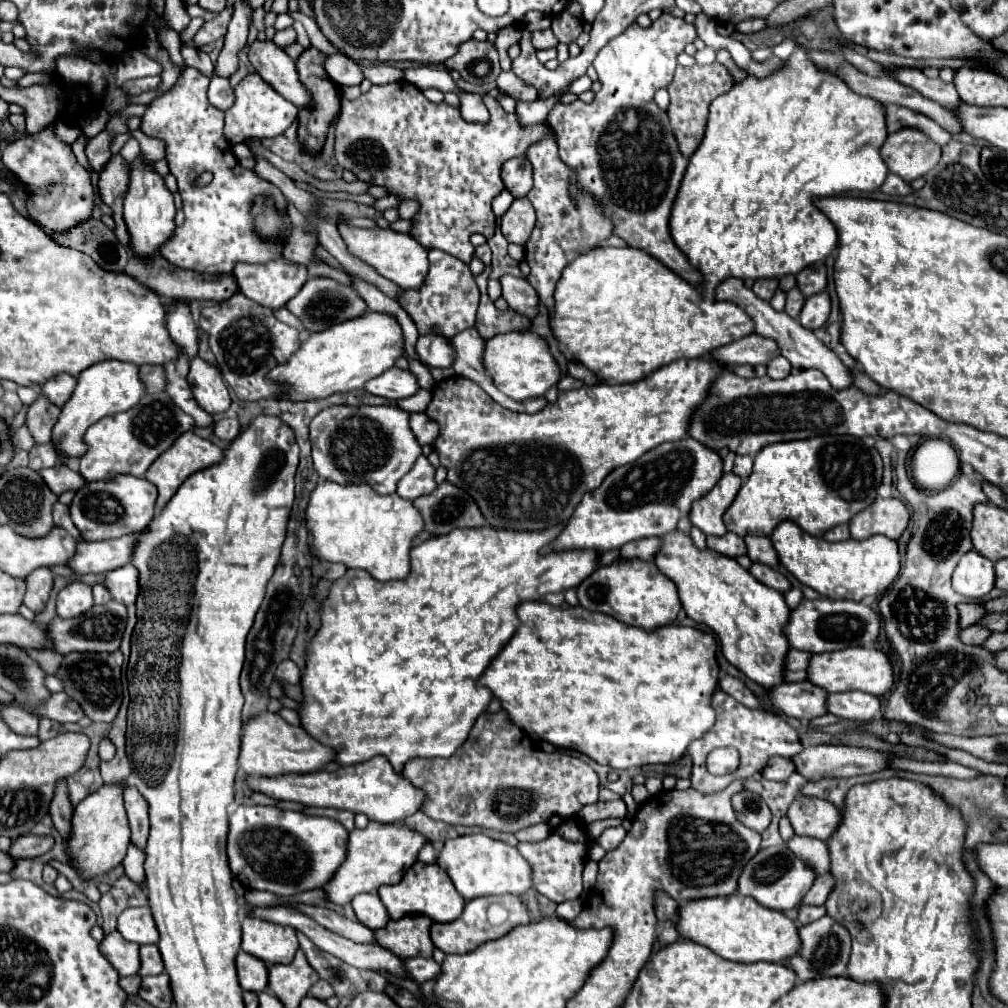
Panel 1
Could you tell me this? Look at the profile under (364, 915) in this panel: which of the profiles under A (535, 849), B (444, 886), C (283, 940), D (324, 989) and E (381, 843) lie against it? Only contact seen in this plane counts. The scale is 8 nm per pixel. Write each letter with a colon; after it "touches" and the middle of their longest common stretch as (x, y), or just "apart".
A: apart
B: touches (383, 905)
C: apart
D: apart
E: touches (361, 893)

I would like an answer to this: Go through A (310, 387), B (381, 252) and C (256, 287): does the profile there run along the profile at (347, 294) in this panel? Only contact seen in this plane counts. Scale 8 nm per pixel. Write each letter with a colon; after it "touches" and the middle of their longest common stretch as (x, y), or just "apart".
A: touches (339, 322)
B: apart
C: touches (297, 291)

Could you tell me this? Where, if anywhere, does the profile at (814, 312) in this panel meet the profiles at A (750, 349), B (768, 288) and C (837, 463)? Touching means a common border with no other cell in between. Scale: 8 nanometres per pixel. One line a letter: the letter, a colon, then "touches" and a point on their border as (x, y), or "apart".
A: apart
B: apart
C: apart

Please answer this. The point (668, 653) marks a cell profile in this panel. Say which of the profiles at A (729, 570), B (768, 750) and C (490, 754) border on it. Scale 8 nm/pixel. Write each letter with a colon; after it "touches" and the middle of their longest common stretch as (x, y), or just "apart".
A: touches (717, 641)
B: touches (713, 723)
C: touches (515, 723)

